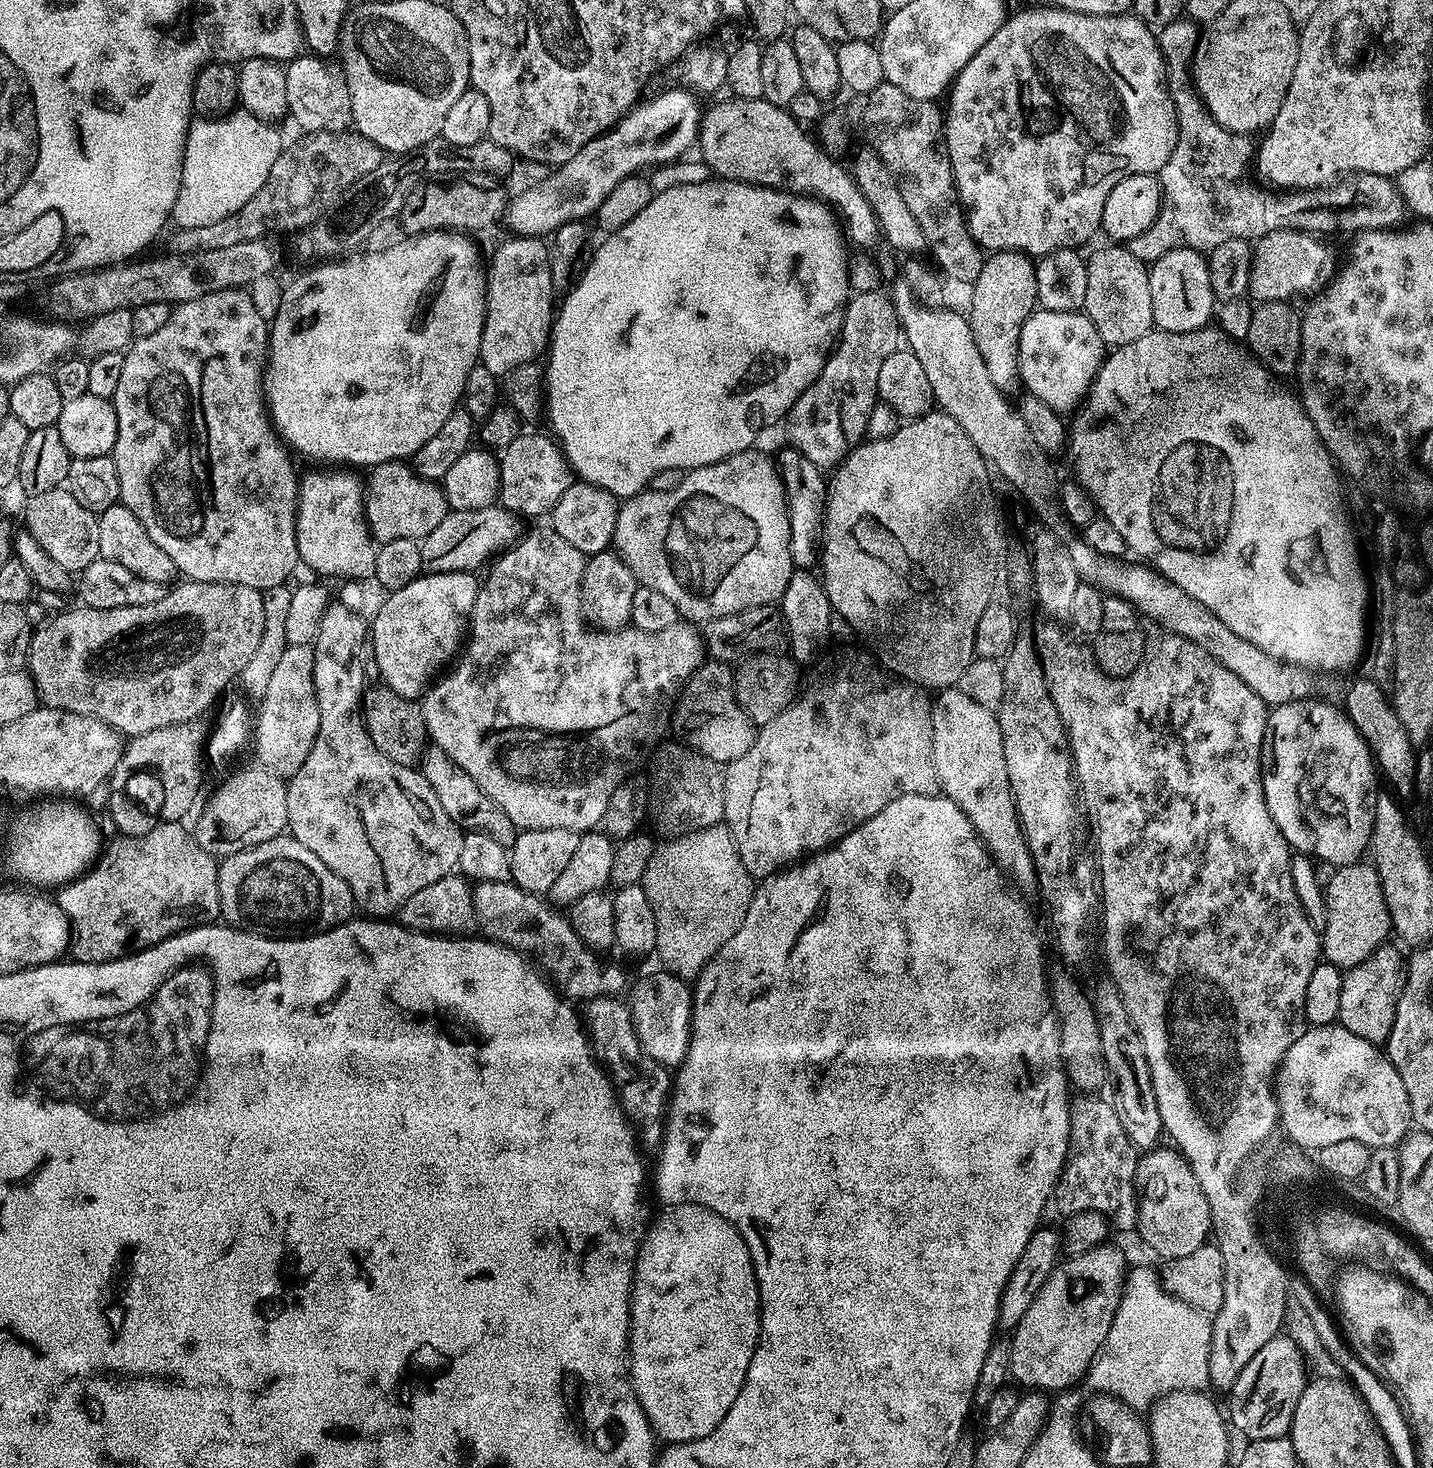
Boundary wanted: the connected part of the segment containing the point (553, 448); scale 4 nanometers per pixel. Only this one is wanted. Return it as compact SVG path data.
M521 432L510 446L501 451L500 457L500 494L501 507L518 516L547 515L551 513L561 495L574 482L574 474L553 437L547 433L536 434Z

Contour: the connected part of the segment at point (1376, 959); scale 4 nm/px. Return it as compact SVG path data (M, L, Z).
M1382 946L1370 958L1343 973L1342 998L1338 1024L1352 1034L1377 1046L1387 1041L1394 1026L1394 1014L1398 1010L1398 998L1402 998L1406 960L1396 948Z

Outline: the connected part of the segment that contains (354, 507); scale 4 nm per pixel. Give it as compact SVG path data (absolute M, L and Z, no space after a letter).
M349 471L326 472L322 476L303 477L298 488L298 509L296 514L296 541L301 561L309 564L316 572L324 576L342 576L359 581L367 581L370 573L376 569L376 549L368 523L364 519L365 489L350 476Z

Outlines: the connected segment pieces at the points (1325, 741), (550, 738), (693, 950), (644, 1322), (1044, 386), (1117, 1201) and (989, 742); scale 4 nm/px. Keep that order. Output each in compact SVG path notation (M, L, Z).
M1292 703L1278 705L1276 708L1280 712L1280 736L1276 736L1276 740L1272 740L1272 736L1264 736L1264 744L1260 748L1260 773L1262 774L1266 806L1278 826L1278 830L1284 835L1289 849L1295 850L1297 853L1307 854L1317 861L1333 866L1357 863L1363 857L1360 855L1363 852L1365 855L1369 851L1372 838L1372 805L1374 803L1374 789L1377 787L1375 784L1376 776L1378 780L1378 768L1374 763L1371 749L1360 736L1360 731L1352 726L1351 719L1345 713L1343 716L1336 708L1328 708L1321 703L1317 708L1312 708L1312 716L1308 716L1308 712L1300 712L1300 716L1296 716L1296 707Z
M551 526L527 532L525 531L516 543L487 569L488 577L482 580L478 594L474 598L470 631L458 656L460 665L457 666L456 672L450 673L449 676L441 675L423 693L424 725L428 728L431 743L446 750L446 754L450 754L450 758L454 758L454 762L458 762L458 766L462 766L462 770L466 770L466 774L470 774L474 782L478 782L478 786L482 786L482 790L502 809L506 818L514 822L516 829L570 830L583 834L593 831L603 821L606 806L610 806L610 794L614 794L614 790L618 790L618 786L631 777L628 775L643 760L645 763L665 739L664 731L669 731L672 710L676 707L680 689L700 665L705 663L706 649L701 633L697 629L695 632L692 629L695 627L688 622L678 622L674 626L666 626L666 630L657 632L638 630L631 626L615 630L601 630L590 626L581 605L564 600L564 595L568 592L568 572L583 573L586 563L584 553L574 550L574 546L570 546L570 542L566 542L566 538L562 538L562 534L555 532Z
M717 826L692 832L667 842L669 844L661 843L650 858L650 866L646 866L642 887L654 906L654 922L658 926L655 955L660 956L661 962L664 963L661 965L667 971L688 982L699 976L717 950L742 926L750 910L754 880L745 870L732 840L732 833L727 827Z
M687 1203L671 1209L672 1214L664 1217L652 1228L649 1227L640 1241L640 1252L636 1256L636 1269L632 1275L632 1323L628 1334L628 1359L632 1388L636 1391L638 1402L648 1419L653 1433L661 1441L673 1444L688 1444L698 1438L706 1438L722 1418L734 1406L734 1398L738 1398L738 1390L742 1390L742 1382L746 1382L746 1370L750 1370L750 1358L754 1358L754 1350L760 1341L760 1291L754 1274L754 1266L750 1258L750 1250L738 1234L736 1227L726 1218L714 1214L714 1210L703 1208L697 1204Z
M1036 310L1024 319L1022 326L1022 334L1018 342L1018 362L1020 363L1018 376L1022 382L1024 379L1024 384L1028 387L1025 389L1031 395L1042 398L1042 402L1046 402L1046 406L1055 408L1057 412L1064 414L1076 399L1077 403L1087 393L1105 354L1104 339L1100 337L1098 330L1094 330L1094 322L1090 322L1090 318L1085 316L1083 311Z
M1096 1098L1073 1099L1070 1104L1068 1117L1070 1118L1070 1130L1068 1131L1068 1157L1064 1159L1064 1171L1060 1174L1054 1189L1054 1204L1060 1207L1064 1218L1071 1218L1083 1212L1102 1212L1113 1214L1120 1212L1120 1228L1128 1232L1138 1224L1138 1197L1133 1185L1124 1177L1124 1151L1129 1151L1130 1145L1120 1126L1112 1128L1108 1123L1112 1120L1112 1112L1103 1108Z
M953 686L943 689L932 700L934 726L934 770L938 770L940 792L953 800L972 823L985 848L1003 869L1012 871L1021 889L1037 883L1036 867L1030 846L1016 813L1016 803L1006 774L1006 754L1002 754L1002 730L997 713L978 706L971 698Z

